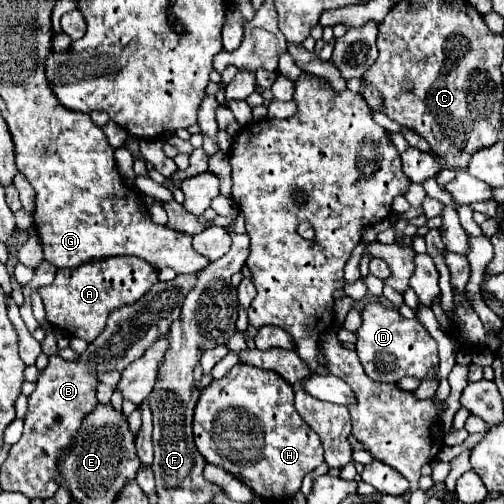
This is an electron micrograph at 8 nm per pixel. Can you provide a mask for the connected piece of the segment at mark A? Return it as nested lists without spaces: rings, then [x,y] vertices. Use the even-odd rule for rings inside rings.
[[[106,258],[72,270],[58,270],[54,282],[42,286],[38,292],[44,302],[46,320],[54,328],[92,342],[104,330],[110,310],[138,302],[156,282],[158,272],[140,258]]]

